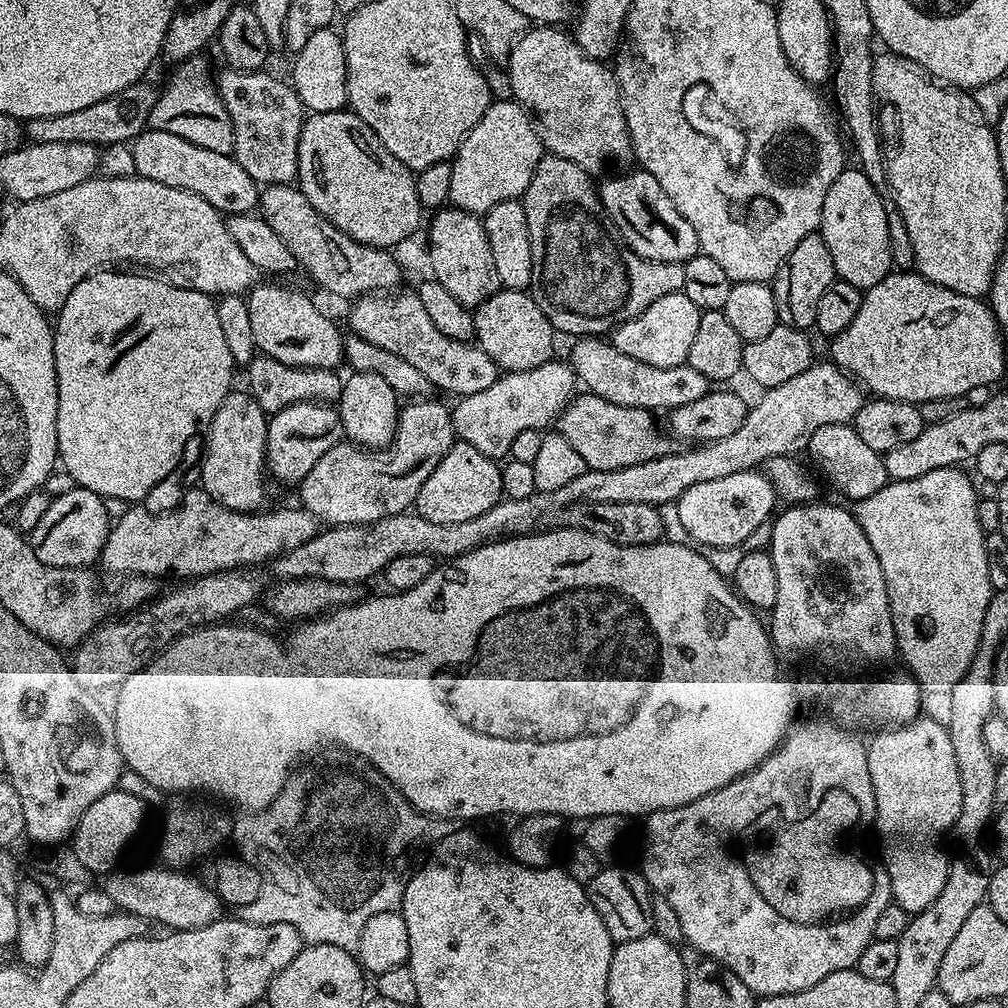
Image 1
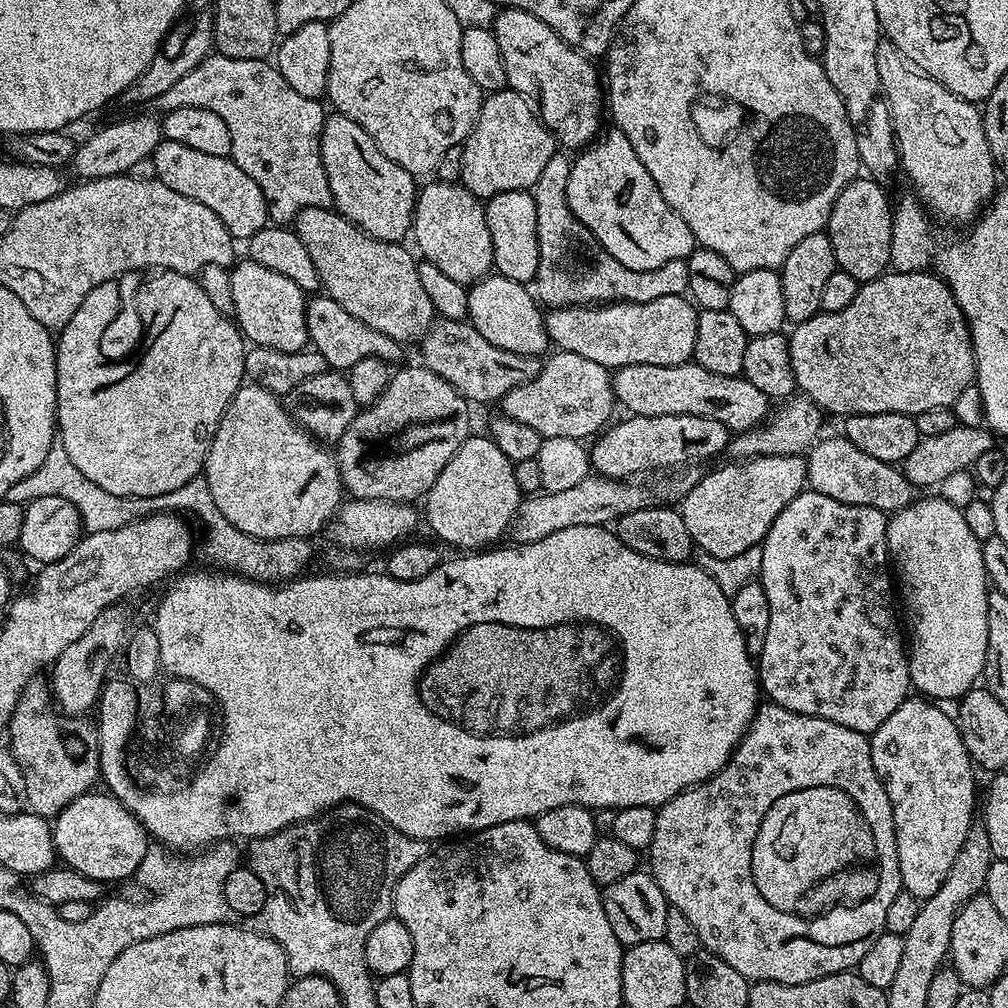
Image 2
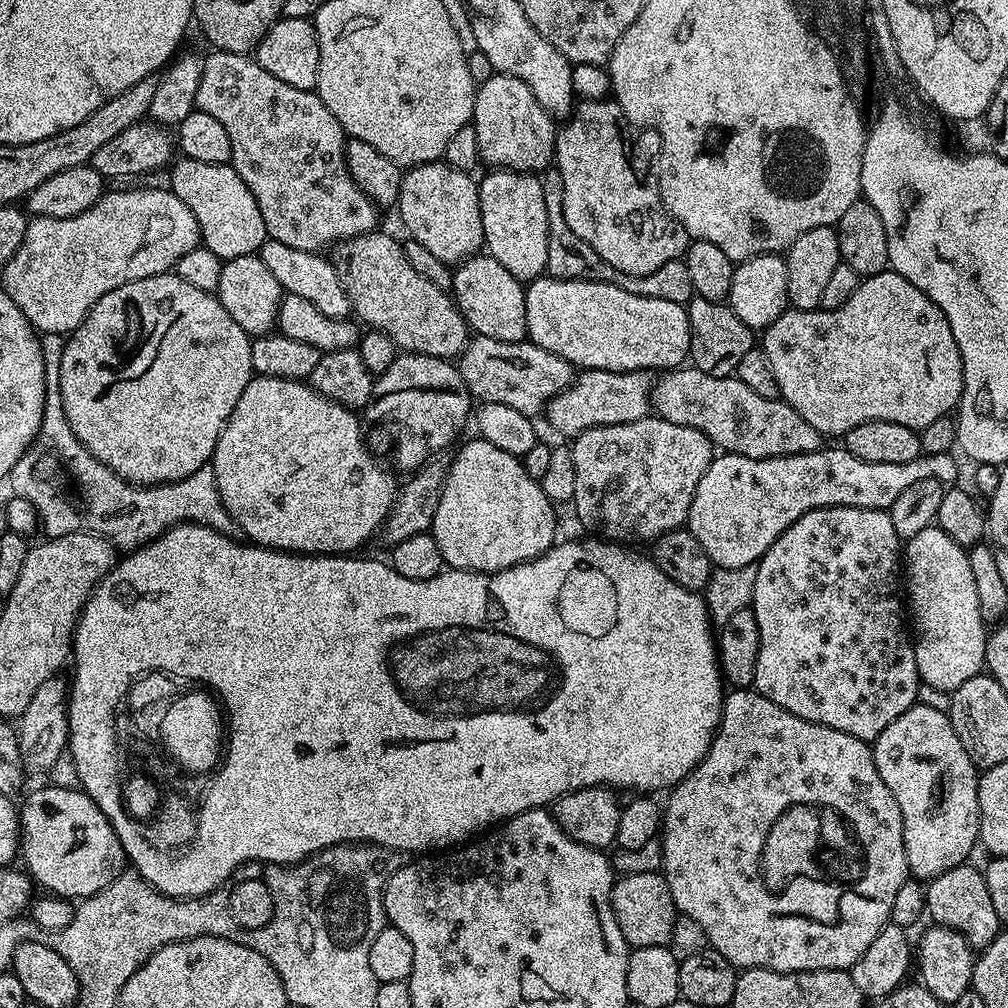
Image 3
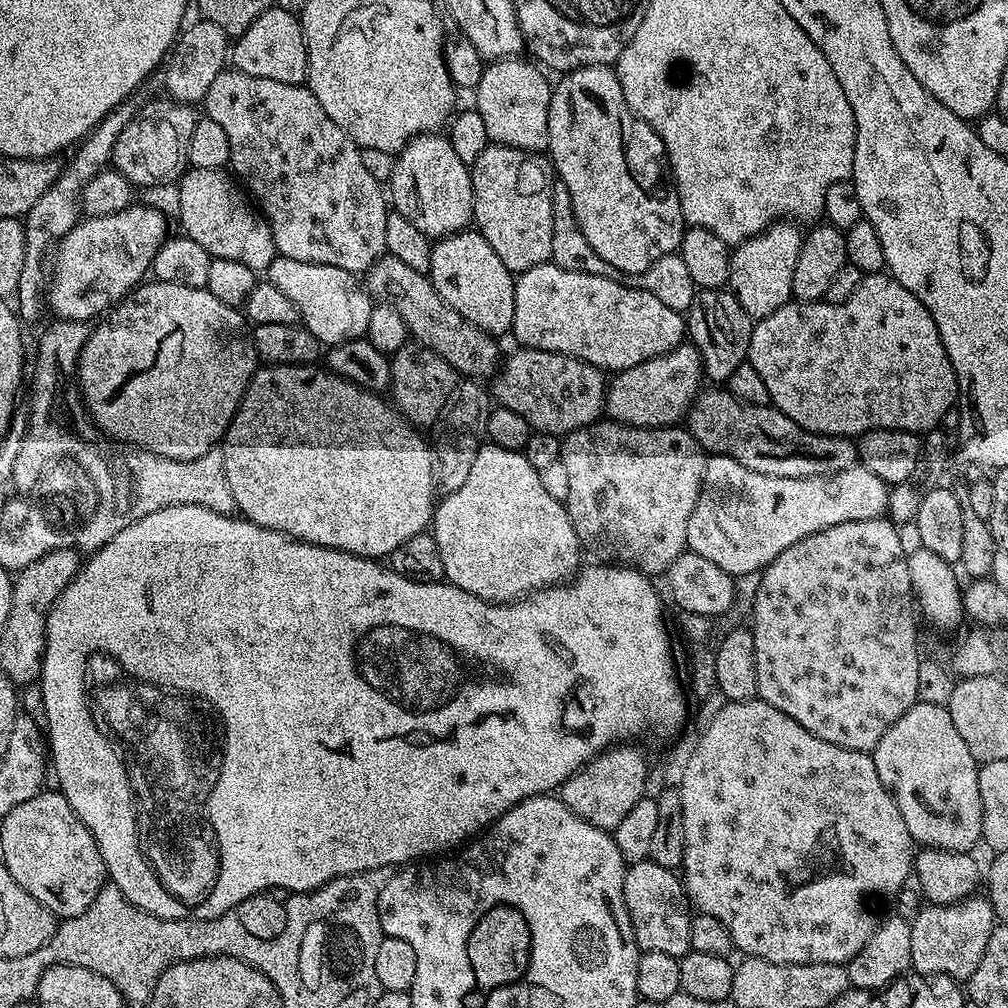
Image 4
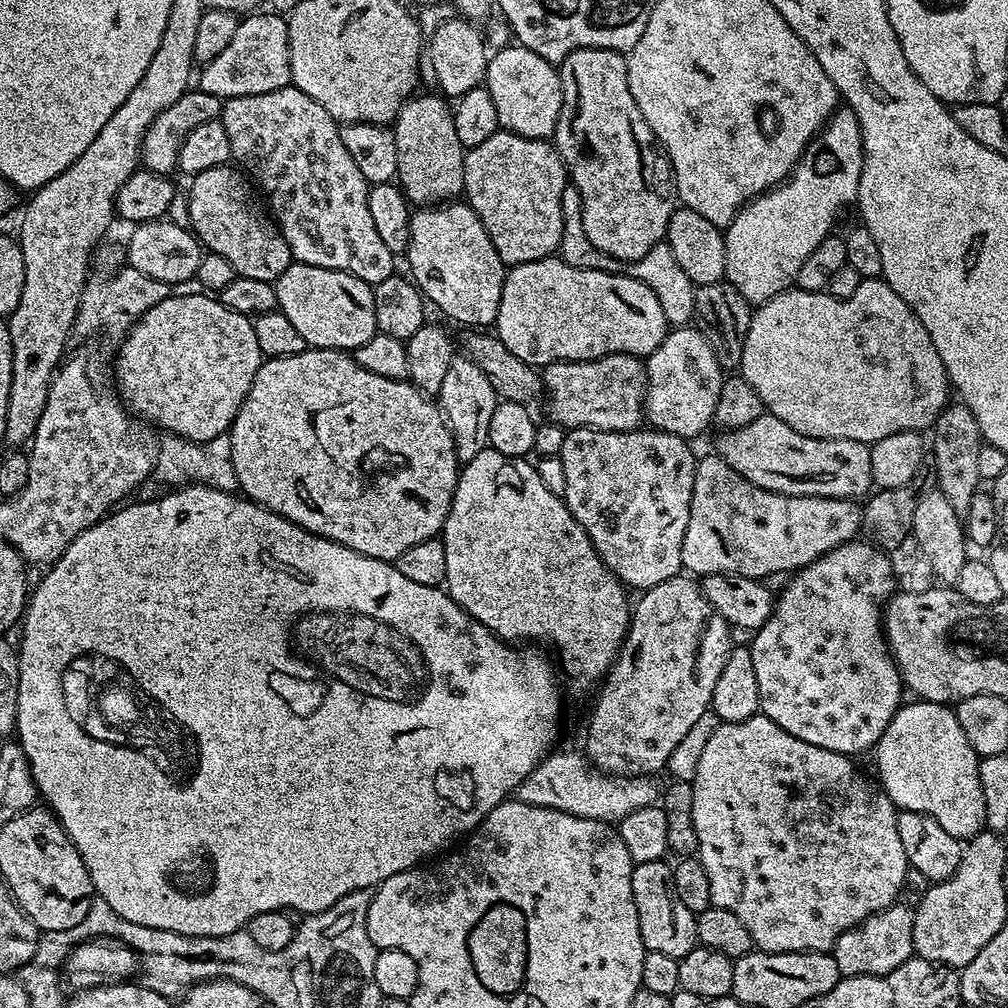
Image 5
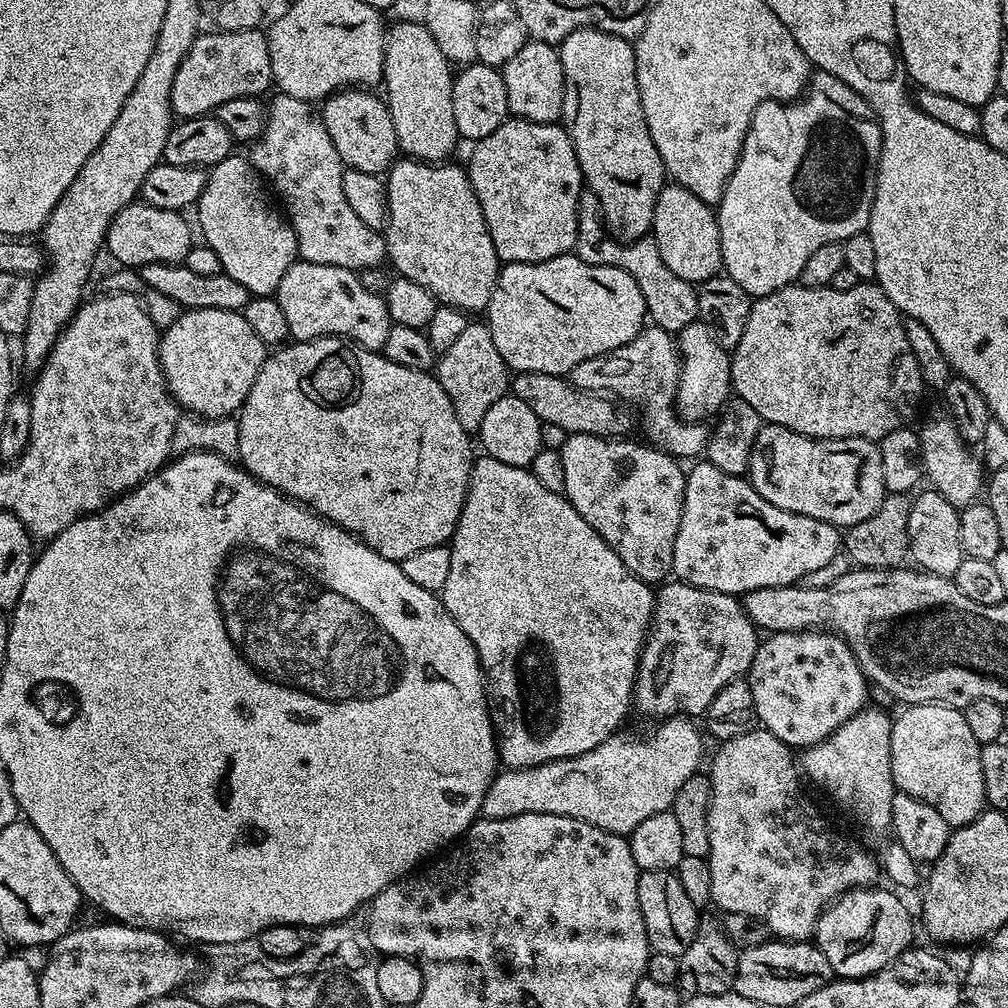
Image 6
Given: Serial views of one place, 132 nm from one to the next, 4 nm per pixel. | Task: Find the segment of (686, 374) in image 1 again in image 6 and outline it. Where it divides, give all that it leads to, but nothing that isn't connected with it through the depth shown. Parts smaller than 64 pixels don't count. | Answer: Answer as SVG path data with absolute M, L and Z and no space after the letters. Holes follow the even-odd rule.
M764 424L758 438L754 438L746 476L752 488L758 490L758 494L762 494L770 506L778 506L778 510L790 510L806 518L830 522L841 530L871 520L886 495L882 482L882 454L873 441L862 438L815 440L777 424Z

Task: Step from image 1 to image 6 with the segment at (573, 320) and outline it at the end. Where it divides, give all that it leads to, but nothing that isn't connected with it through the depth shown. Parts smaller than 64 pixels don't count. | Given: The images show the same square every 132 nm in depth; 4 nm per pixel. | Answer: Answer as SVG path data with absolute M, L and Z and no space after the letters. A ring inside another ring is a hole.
M585 190L580 194L578 234L574 252L587 264L614 266L618 270L626 270L626 274L630 274L630 278L638 282L638 290L642 290L648 316L655 327L679 334L699 317L696 288L690 282L678 278L678 274L674 274L674 270L670 270L670 266L662 262L662 254L658 254L655 238L649 234L631 242L615 240L604 226L604 218L600 215L600 203L591 190Z

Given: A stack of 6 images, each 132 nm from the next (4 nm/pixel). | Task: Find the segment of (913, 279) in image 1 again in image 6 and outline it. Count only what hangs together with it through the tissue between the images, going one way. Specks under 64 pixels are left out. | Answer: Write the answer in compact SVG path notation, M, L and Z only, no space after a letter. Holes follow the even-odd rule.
M862 282L854 286L854 290L834 290L827 288L808 288L802 283L789 284L787 288L774 294L753 299L752 309L746 318L746 330L742 330L742 338L736 348L731 349L732 358L732 390L739 399L750 402L754 410L758 410L764 424L786 426L786 430L794 430L803 436L815 440L845 440L846 438L862 438L879 442L890 430L898 430L909 423L908 420L916 412L916 403L924 392L924 376L920 373L920 360L908 341L908 332L904 329L905 317L896 309L894 302L886 298L886 294L875 282Z

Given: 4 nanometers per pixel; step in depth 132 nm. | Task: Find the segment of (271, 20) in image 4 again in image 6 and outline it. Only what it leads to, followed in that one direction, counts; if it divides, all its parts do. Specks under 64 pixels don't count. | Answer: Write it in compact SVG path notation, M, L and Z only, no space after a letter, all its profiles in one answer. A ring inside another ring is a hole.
M244 28L241 32L211 31L197 35L194 46L190 46L186 58L182 58L182 66L178 66L178 74L174 74L170 99L177 117L207 116L215 113L222 102L243 96L260 98L268 87L273 87L268 38L260 28Z

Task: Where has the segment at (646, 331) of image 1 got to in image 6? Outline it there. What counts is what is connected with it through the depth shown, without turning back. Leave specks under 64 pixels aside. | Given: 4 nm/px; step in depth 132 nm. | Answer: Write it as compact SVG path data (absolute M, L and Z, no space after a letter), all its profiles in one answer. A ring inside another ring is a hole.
M569 254L567 256L555 256L549 260L543 260L537 264L510 264L505 263L500 269L500 277L496 279L494 294L490 298L486 309L486 323L490 334L494 338L494 346L498 346L498 354L508 363L513 373L537 372L538 374L554 374L555 376L567 377L582 362L586 362L595 356L604 356L608 352L618 350L618 346L626 346L626 342L640 333L645 327L648 307L642 298L642 290L638 290L638 282L626 274L626 270L618 270L614 266L594 266L582 262L579 256Z

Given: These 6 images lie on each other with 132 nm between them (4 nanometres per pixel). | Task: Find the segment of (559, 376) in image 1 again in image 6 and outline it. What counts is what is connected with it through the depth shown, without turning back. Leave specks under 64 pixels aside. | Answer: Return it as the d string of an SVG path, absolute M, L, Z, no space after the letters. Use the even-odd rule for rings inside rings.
M697 318L693 324L686 326L678 334L678 347L680 350L680 381L678 382L678 390L676 391L676 402L675 409L681 420L686 420L689 422L704 422L709 418L707 416L715 417L717 413L721 411L727 405L730 397L733 395L732 390L732 358L729 349L723 348L723 346L718 342L718 338L710 330L710 326L705 324L703 320Z

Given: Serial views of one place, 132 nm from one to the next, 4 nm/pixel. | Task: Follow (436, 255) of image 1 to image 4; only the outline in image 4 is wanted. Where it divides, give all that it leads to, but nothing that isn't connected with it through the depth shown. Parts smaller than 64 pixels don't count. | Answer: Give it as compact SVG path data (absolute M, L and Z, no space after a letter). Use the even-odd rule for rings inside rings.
M447 135L413 136L411 142L395 157L395 162L390 181L391 207L400 212L402 218L410 218L410 222L414 222L414 226L418 226L418 230L422 230L422 234L426 234L429 238L452 236L455 232L465 231L473 223L472 174L469 165L464 164L462 158L458 158L458 153L454 151L454 146L450 146Z

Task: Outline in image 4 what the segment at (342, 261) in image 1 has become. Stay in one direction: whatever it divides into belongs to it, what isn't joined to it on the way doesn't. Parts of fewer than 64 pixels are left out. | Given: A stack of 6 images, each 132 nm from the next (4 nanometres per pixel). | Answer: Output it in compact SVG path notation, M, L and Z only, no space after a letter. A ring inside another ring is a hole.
M385 254L368 269L366 287L369 296L394 306L394 310L402 314L415 343L434 350L446 362L450 362L450 366L461 377L488 378L497 371L502 360L500 348L496 345L499 343L478 326L466 322L458 310L446 306L425 273L410 270L406 262L398 262L398 258Z

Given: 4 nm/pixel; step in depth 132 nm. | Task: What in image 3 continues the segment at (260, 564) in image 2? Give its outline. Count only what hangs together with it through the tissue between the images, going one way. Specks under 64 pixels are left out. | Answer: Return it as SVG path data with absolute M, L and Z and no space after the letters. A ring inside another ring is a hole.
M45 332L43 335L40 336L40 349L42 350L42 362L46 366L46 392L44 394L44 409L42 410L42 422L40 423L40 429L38 430L38 434L36 435L35 440L32 441L31 446L26 450L26 454L22 454L22 458L18 458L18 462L14 466L14 470L11 472L10 475L8 475L8 479L6 481L7 487L12 487L12 490L10 490L12 496L21 496L24 492L88 492L88 502L76 502L76 512L72 512L72 528L76 532L93 532L96 536L103 536L104 539L110 541L110 543L115 546L117 549L120 550L135 550L137 548L140 548L142 545L148 543L149 540L156 539L157 536L162 535L162 533L168 529L173 528L176 524L205 524L207 528L210 530L214 530L218 534L222 534L223 536L231 536L233 538L239 537L241 535L240 527L236 525L234 522L234 518L230 518L230 510L226 510L226 506L222 502L222 498L218 494L218 482L214 478L214 470L211 468L211 466L205 466L202 468L199 468L198 470L194 470L194 474L190 474L186 478L182 478L181 480L171 480L169 484L149 484L147 486L142 484L131 484L130 481L122 479L121 476L118 474L114 474L114 470L110 470L106 467L105 464L102 462L98 462L98 458L94 458L94 454L90 454L90 450L86 450L86 446L82 446L82 442L78 442L78 438L74 434L74 430L70 430L70 422L66 418L66 410L62 406L62 398L60 397L60 363L62 362L62 350L64 349L64 341L65 337L61 335L61 333L58 332Z

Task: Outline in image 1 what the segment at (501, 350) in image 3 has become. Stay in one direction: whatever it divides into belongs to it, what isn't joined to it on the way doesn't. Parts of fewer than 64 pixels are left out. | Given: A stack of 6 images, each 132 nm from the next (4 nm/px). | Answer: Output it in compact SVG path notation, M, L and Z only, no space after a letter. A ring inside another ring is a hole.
M381 290L355 297L348 312L351 335L366 338L366 342L374 342L374 346L382 346L382 350L390 350L390 354L398 354L398 358L406 358L410 366L422 370L433 389L441 388L452 398L478 394L478 390L486 390L486 386L496 381L498 369L490 354L477 350L472 344L460 344L446 338L446 334L430 322L422 307L419 291L400 291Z

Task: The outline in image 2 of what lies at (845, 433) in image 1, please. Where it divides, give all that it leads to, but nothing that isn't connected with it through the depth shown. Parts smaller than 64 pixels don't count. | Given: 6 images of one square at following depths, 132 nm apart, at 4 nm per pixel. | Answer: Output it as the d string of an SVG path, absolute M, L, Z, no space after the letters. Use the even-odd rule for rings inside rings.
M842 434L824 439L819 439L806 456L808 461L806 482L811 491L824 494L846 505L870 506L886 514L904 508L916 498L918 492L916 486L905 478L899 467L879 462L878 458L863 453Z

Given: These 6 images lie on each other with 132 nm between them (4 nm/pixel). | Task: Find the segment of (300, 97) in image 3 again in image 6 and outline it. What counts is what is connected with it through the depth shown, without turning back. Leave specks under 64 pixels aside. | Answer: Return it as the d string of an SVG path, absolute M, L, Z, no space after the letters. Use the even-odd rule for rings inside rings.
M276 94L272 105L269 103L266 108L264 132L251 148L250 159L256 171L270 188L272 183L271 191L277 197L284 196L282 208L296 235L299 259L318 262L322 266L338 266L357 274L363 273L363 268L376 268L380 263L385 263L388 246L384 243L384 237L377 229L360 221L358 214L354 214L350 207L350 202L346 202L346 194L342 194L342 178L346 171L344 163L342 158L338 158L334 142L330 142L330 134L326 134L324 119L309 101Z

